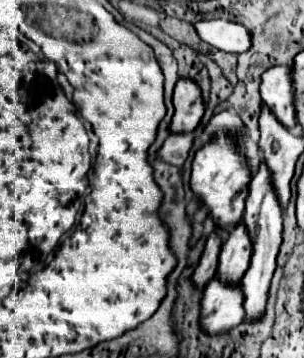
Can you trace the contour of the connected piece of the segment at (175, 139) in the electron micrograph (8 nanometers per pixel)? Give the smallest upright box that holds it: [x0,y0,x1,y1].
[159,133,193,167]

